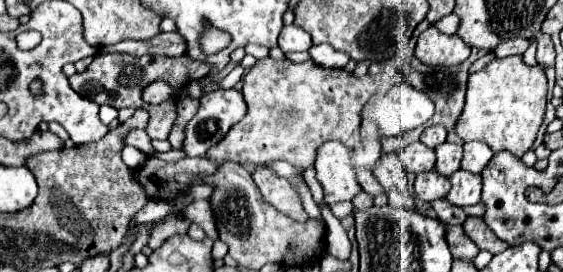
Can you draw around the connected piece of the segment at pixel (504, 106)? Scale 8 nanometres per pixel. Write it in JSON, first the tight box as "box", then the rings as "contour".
{"box":[457,57,547,159],"contour":[[[503,57],[487,63],[485,69],[469,75],[467,101],[457,121],[457,135],[463,141],[483,141],[493,153],[511,151],[519,159],[531,149],[535,135],[543,123],[547,79],[543,67],[527,67],[521,57]]]}

